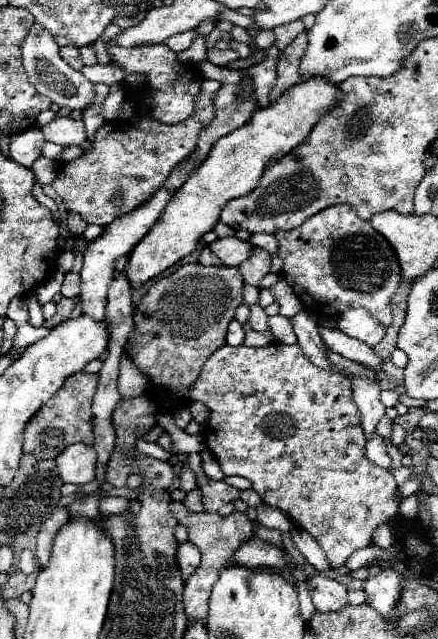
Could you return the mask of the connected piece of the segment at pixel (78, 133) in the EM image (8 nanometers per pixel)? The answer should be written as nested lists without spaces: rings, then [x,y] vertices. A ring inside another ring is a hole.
[[[57,115],[53,121],[49,121],[41,133],[45,135],[47,141],[59,143],[65,147],[71,145],[83,145],[87,135],[85,135],[85,123],[83,119],[73,119],[71,115]]]

